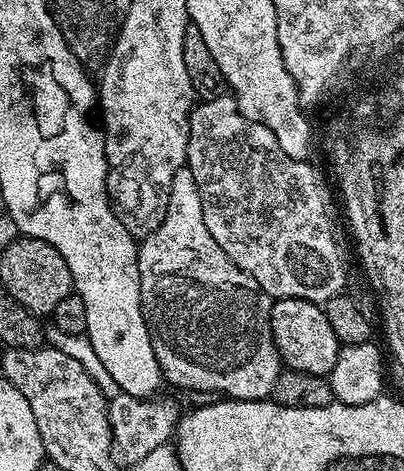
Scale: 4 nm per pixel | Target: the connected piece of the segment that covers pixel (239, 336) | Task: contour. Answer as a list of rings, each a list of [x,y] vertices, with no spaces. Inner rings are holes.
[[[185,166],[181,170],[177,170],[177,174],[173,174],[173,186],[171,187],[169,202],[167,203],[167,209],[165,210],[165,218],[161,222],[161,226],[157,226],[157,230],[153,230],[149,233],[149,235],[142,237],[141,243],[139,244],[139,277],[141,278],[141,306],[143,307],[143,316],[147,320],[147,329],[151,335],[155,357],[159,359],[159,365],[163,371],[164,381],[166,381],[168,385],[176,384],[177,387],[188,388],[191,392],[219,392],[215,394],[222,394],[229,400],[266,400],[270,397],[271,391],[273,390],[273,382],[277,382],[277,378],[281,371],[279,351],[277,350],[275,339],[271,333],[272,297],[268,296],[265,290],[261,290],[261,286],[257,286],[257,282],[252,278],[252,276],[245,274],[245,270],[241,270],[238,266],[236,266],[225,254],[225,250],[221,250],[221,246],[217,246],[217,242],[213,242],[213,234],[209,234],[209,230],[205,226],[205,214],[201,210],[201,194],[197,190],[197,182],[193,182],[193,174]]]

